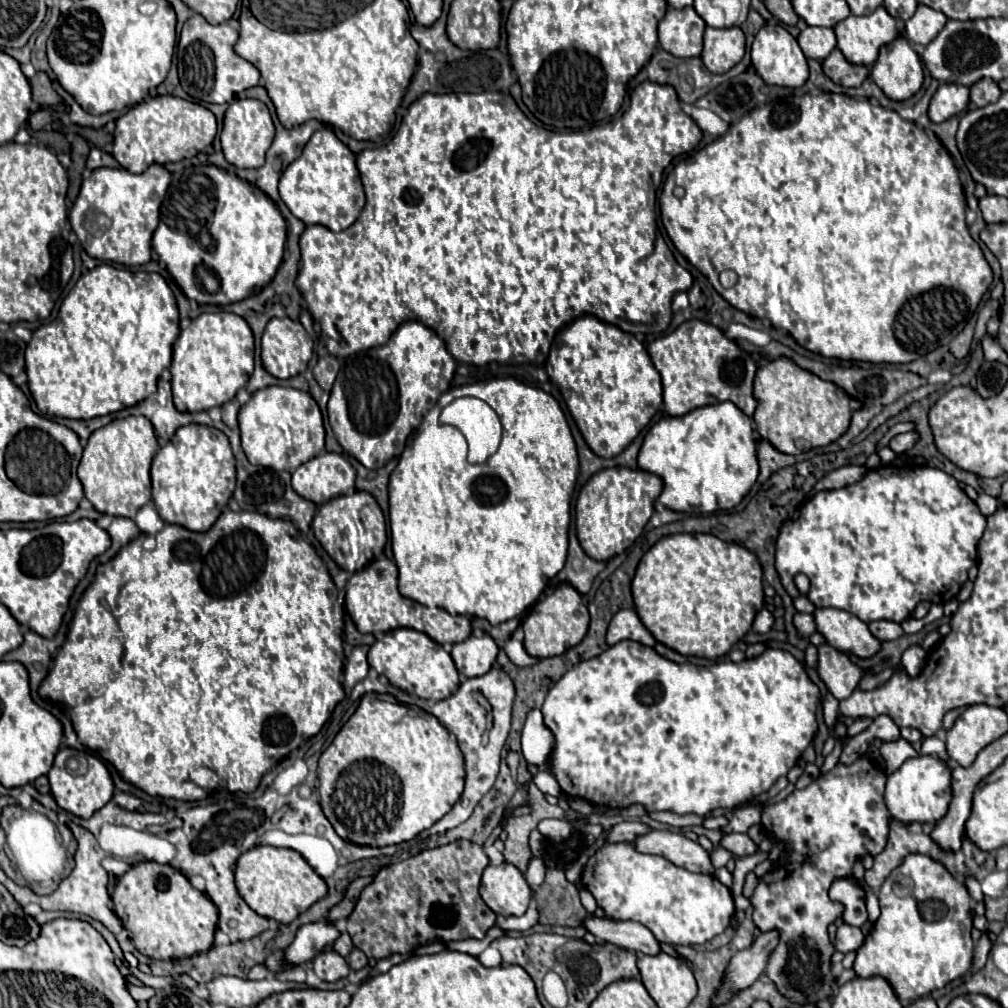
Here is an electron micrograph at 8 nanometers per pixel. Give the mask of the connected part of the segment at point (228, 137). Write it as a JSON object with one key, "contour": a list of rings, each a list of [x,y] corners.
{"contour":[[[246,98],[246,100],[236,100],[228,106],[226,116],[224,116],[220,142],[222,142],[224,156],[232,166],[260,168],[264,164],[264,154],[270,148],[272,138],[274,138],[274,124],[272,124],[272,116],[270,116],[266,104],[262,104],[260,100]]]}

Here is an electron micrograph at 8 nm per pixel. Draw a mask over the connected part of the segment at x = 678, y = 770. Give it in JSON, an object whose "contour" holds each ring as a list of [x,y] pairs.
{"contour":[[[622,640],[616,646],[602,652],[600,656],[584,660],[576,664],[572,670],[568,670],[548,692],[546,702],[542,706],[542,714],[544,714],[546,726],[556,736],[556,748],[552,752],[552,774],[558,780],[564,794],[578,796],[596,806],[608,806],[608,808],[628,808],[632,804],[642,804],[646,806],[648,812],[668,810],[676,814],[694,812],[694,814],[704,816],[712,810],[732,808],[744,800],[760,796],[768,792],[780,776],[786,776],[792,770],[792,766],[798,762],[802,752],[808,748],[814,734],[818,732],[818,720],[816,720],[818,702],[820,702],[818,686],[806,674],[804,664],[786,650],[768,648],[758,658],[752,658],[752,660],[742,660],[738,664],[728,660],[728,662],[706,668],[706,666],[696,666],[690,662],[676,664],[656,654],[656,650],[650,646],[644,646],[634,640]]]}

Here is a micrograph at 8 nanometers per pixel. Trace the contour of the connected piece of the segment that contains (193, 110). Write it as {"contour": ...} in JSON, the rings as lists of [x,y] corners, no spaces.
{"contour":[[[156,96],[148,102],[140,102],[132,106],[124,116],[116,120],[114,128],[114,150],[112,156],[126,170],[140,174],[150,164],[166,164],[180,162],[184,158],[192,158],[212,144],[216,136],[216,118],[214,114],[196,104],[176,96]]]}

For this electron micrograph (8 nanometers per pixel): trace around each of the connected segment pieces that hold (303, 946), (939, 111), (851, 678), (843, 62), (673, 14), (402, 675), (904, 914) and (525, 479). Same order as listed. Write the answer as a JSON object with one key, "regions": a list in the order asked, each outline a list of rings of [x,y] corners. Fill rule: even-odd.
{"regions":[[[[328,920],[304,924],[298,930],[296,940],[286,948],[286,962],[304,964],[312,960],[326,946],[334,944],[336,936],[340,936],[340,930],[336,928],[336,924],[328,924]]],[[[942,84],[932,96],[932,104],[928,108],[928,116],[932,122],[940,124],[968,108],[970,96],[968,88],[960,84]]],[[[822,644],[818,648],[818,674],[828,690],[838,700],[844,700],[854,692],[866,670],[854,664],[848,654],[836,652],[830,644]]],[[[836,48],[830,52],[830,56],[822,62],[822,68],[824,68],[824,74],[840,84],[840,86],[852,86],[852,88],[858,88],[866,76],[868,76],[868,68],[866,66],[856,66],[856,64],[850,64],[844,54]]],[[[692,6],[680,10],[668,8],[658,24],[660,46],[676,58],[700,56],[704,28],[704,20]]],[[[410,628],[390,630],[380,640],[376,640],[368,650],[368,664],[378,674],[386,676],[392,686],[408,694],[416,694],[418,698],[426,698],[434,702],[448,698],[460,684],[452,656],[432,638],[428,638],[424,632]]],[[[924,854],[906,856],[902,866],[892,870],[880,888],[880,916],[872,932],[866,936],[866,942],[856,950],[856,960],[852,966],[856,976],[860,978],[882,976],[884,980],[888,980],[894,994],[904,1004],[908,1000],[918,1000],[932,994],[934,990],[944,988],[948,982],[966,974],[972,966],[974,942],[970,936],[972,930],[970,912],[972,912],[972,898],[962,880],[954,878],[942,864],[930,860]]],[[[494,378],[494,380],[486,380],[486,382],[476,382],[476,384],[464,384],[464,386],[450,388],[448,392],[444,392],[440,396],[436,406],[430,408],[430,412],[424,416],[422,424],[412,432],[404,452],[400,454],[398,466],[390,474],[390,486],[388,486],[388,494],[390,494],[390,534],[392,534],[394,562],[396,562],[398,572],[400,572],[400,576],[398,576],[400,594],[406,596],[406,598],[412,598],[412,600],[416,600],[424,606],[442,608],[448,614],[464,614],[464,616],[468,614],[468,616],[486,618],[492,626],[520,616],[528,606],[532,606],[538,600],[546,582],[550,578],[554,578],[564,568],[566,552],[568,552],[570,502],[572,502],[572,494],[574,494],[574,488],[576,488],[576,478],[578,478],[576,444],[574,444],[570,426],[566,422],[566,416],[564,416],[560,404],[550,394],[546,394],[540,388],[526,386],[526,384],[522,384],[514,378]],[[460,396],[474,396],[474,398],[484,400],[488,406],[494,408],[494,412],[500,416],[500,422],[504,426],[504,434],[502,434],[502,442],[500,442],[498,452],[494,456],[490,456],[484,464],[468,464],[468,460],[466,460],[466,442],[464,442],[462,434],[456,428],[442,426],[438,422],[440,410],[446,404],[450,404],[454,398],[460,398]]]]}

